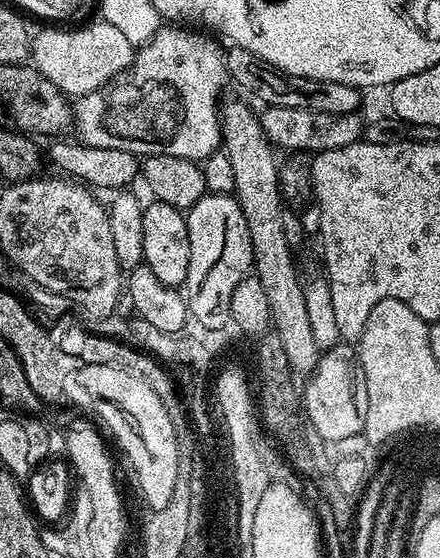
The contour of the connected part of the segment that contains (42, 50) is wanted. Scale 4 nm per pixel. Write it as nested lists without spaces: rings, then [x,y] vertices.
[[[103,21],[78,27],[75,31],[57,31],[50,27],[33,36],[29,62],[34,70],[52,81],[68,97],[81,97],[116,78],[134,59],[136,47],[115,26]]]

